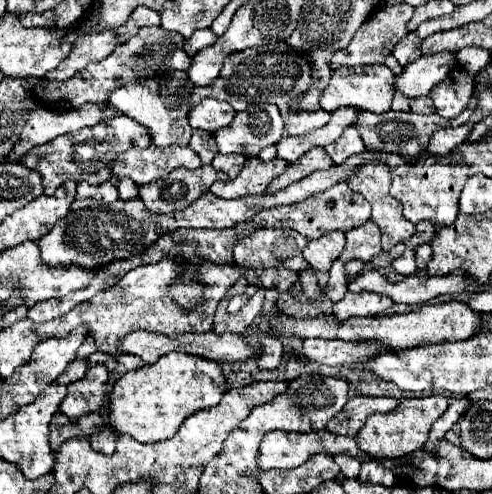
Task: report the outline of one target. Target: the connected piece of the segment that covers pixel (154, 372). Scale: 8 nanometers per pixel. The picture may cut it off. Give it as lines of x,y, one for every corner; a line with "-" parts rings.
169,352
155,364
145,364
113,384
109,392
109,422
119,434
129,434
139,442
161,442
173,438
189,414
217,406
223,392
225,376
217,362

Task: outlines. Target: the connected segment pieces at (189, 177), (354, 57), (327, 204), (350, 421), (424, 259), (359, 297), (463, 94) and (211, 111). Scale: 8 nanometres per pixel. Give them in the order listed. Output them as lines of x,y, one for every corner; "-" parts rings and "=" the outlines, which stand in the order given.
201,166
197,170
177,168
167,178
157,180
157,210
151,210
155,214
171,214
175,210
185,210
191,202
195,202
199,196
209,192
211,184
217,180
225,180
225,174
217,172
213,166
=
377,6
371,16
363,22
363,26
357,30
353,40
347,48
337,50
329,62
331,70
337,70
341,66
373,66
373,64
385,64
385,58
393,52
393,46
409,34
407,22
413,16
413,6
=
339,183
321,194
309,196
303,202
277,206
273,210
263,210
263,216
265,216
263,220
265,228
291,228
303,234
307,240
317,240
333,230
349,232
353,228
363,226
371,218
371,206
360,193
353,192
346,183
=
373,396
351,398
345,404
345,408
327,422
327,430
341,436
357,436
369,414
389,412
395,410
395,406
397,398
373,398
=
421,244
421,246
417,246
415,256
417,256
417,268
423,270
423,268
429,264
429,260
431,260
431,256
433,256
433,250
431,250
429,244
=
347,292
341,302
333,304
333,314
341,320
353,316
383,316
393,306
393,300
377,292
=
455,66
443,82
431,90
431,100
435,102
437,114
443,118
459,116
473,94
473,76
461,66
=
205,98
189,112
189,124
191,124
191,128
197,128
197,130
215,132
221,126
229,124
233,120
233,116
235,116
235,112
229,106
229,102

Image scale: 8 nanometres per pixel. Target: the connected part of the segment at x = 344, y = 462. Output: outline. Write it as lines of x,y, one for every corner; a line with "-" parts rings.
337,454
335,456
335,462
339,464
341,472
347,476
347,478
357,478
359,476
359,468
361,468
361,460
355,458
355,456
349,456
349,454

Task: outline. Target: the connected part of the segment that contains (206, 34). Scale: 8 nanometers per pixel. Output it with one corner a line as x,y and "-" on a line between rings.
199,30
199,32
195,32
189,40
185,40
185,52
189,54
189,56
193,56
197,50
201,50
201,48
205,48
205,46
211,46
211,44
215,44
217,42
217,36
215,36
215,32
213,30

